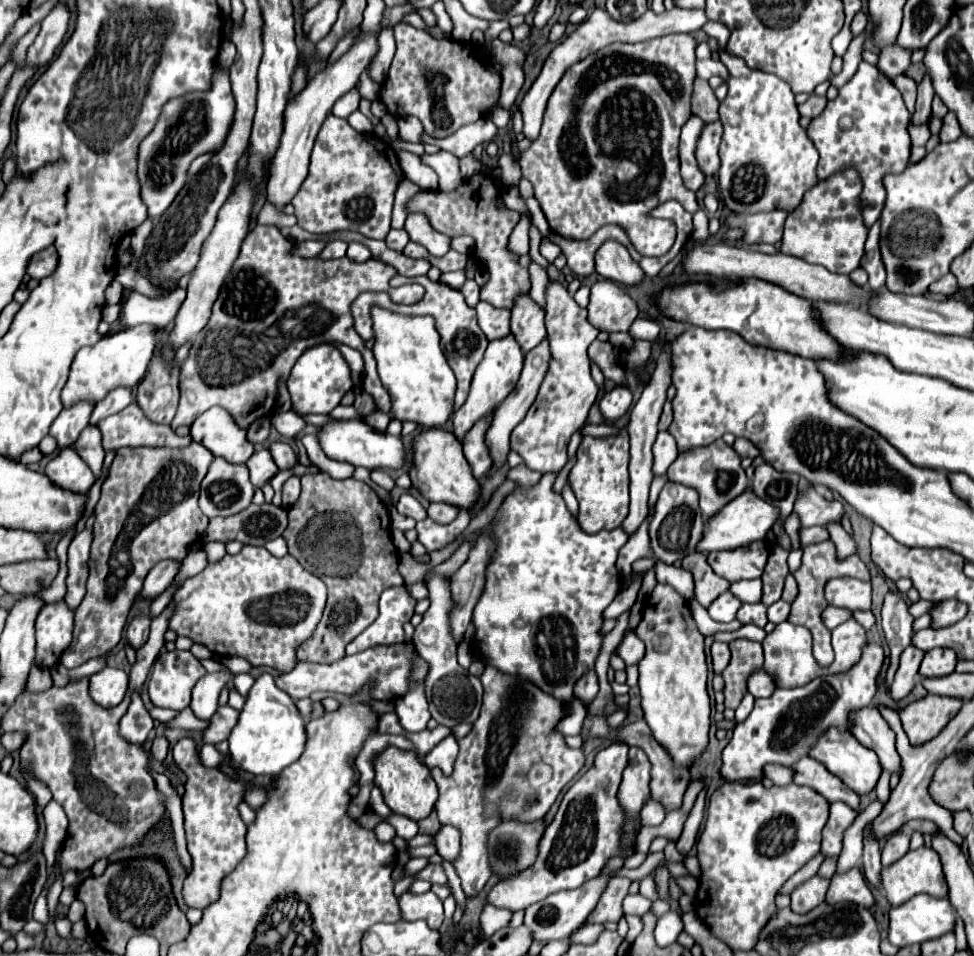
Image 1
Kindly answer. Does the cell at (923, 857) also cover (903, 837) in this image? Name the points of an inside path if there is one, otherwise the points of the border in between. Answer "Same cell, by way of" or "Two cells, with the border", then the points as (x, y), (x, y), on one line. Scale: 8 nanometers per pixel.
Two cells, with the border (883, 868), (889, 868), (898, 860), (901, 860), (909, 852), (910, 849)

